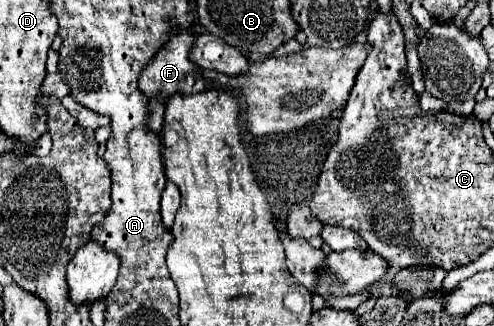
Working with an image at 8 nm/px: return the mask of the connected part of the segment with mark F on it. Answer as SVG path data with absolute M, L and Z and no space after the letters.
M175 30L169 44L165 44L165 48L161 48L145 66L145 72L139 78L139 90L147 96L147 98L159 98L163 104L167 104L167 100L173 94L181 94L181 96L189 96L189 94L199 94L205 90L205 82L197 72L197 66L189 60L189 48L193 44L193 36L189 36L189 30Z

